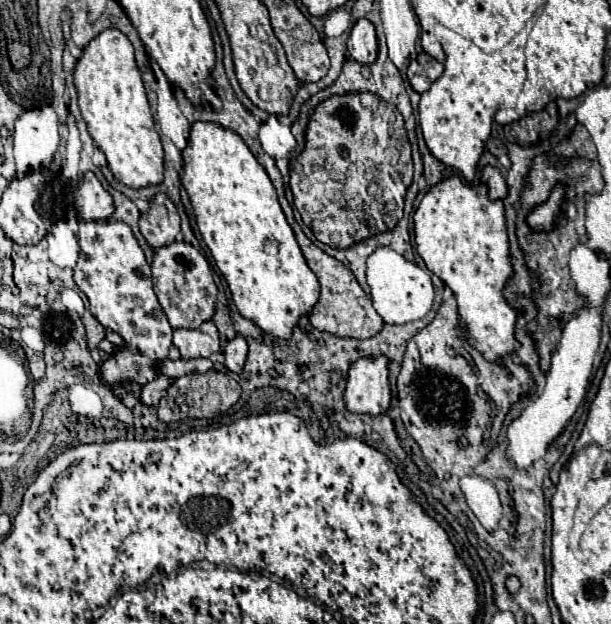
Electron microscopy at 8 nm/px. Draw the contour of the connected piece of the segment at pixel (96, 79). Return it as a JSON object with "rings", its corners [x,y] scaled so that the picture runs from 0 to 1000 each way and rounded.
{"rings":[[[173,45],[137,77],[121,106],[128,170],[154,231],[173,247],[177,269],[213,301],[265,292],[265,228],[239,157],[213,64],[193,45]]]}

